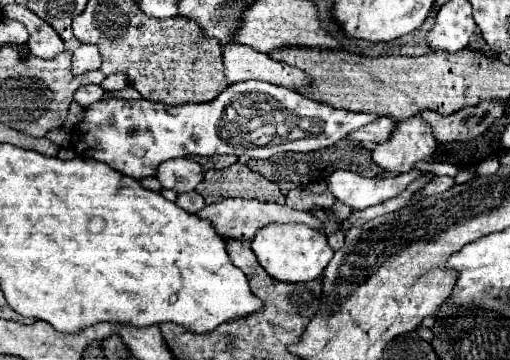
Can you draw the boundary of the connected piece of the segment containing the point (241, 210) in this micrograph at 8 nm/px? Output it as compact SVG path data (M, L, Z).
M226 198L222 202L204 206L200 210L200 216L206 218L206 220L210 220L224 238L234 238L234 240L238 238L240 242L252 240L252 236L256 234L256 230L262 228L264 224L270 224L270 222L300 222L300 224L312 226L316 230L324 230L324 224L316 216L312 216L310 212L298 212L298 210L292 210L292 208L284 206L284 204L246 200L246 198Z

